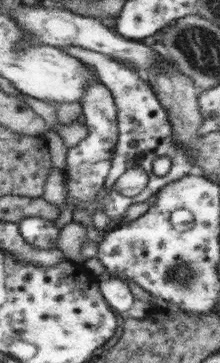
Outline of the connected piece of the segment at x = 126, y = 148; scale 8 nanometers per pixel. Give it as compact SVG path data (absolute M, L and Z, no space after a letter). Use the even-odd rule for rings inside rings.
M66 46L64 50L68 55L81 60L83 64L92 65L96 69L100 81L115 95L115 104L118 106L119 142L116 145L115 162L106 181L110 192L103 198L101 204L106 215L110 219L118 221L131 205L146 202L154 193L158 193L161 187L186 177L195 169L190 164L187 154L173 143L172 125L168 121L166 110L162 107L143 73L120 64L116 59L105 58L101 53L84 50L81 47ZM164 156L170 158L172 169L168 174L158 176L153 173L153 161ZM132 167L142 167L148 173L148 185L142 189L143 191L138 196L125 197L113 191L113 187L116 180Z

